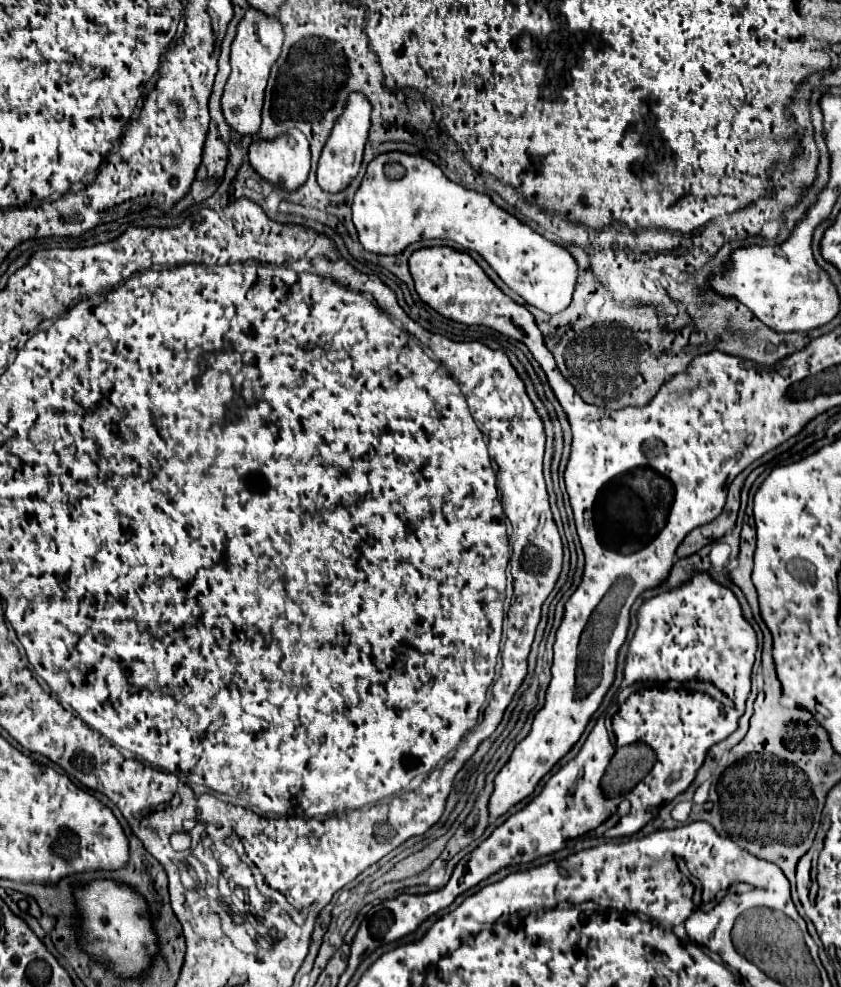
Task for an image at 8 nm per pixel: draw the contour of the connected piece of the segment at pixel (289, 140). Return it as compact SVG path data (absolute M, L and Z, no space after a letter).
M291 129L289 133L285 133L283 137L275 137L271 141L263 141L257 139L249 145L249 163L251 167L267 181L271 183L279 183L285 189L297 189L299 185L303 185L307 181L309 175L309 163L311 155L309 155L309 141L307 137L303 137L303 133L299 133L299 129Z

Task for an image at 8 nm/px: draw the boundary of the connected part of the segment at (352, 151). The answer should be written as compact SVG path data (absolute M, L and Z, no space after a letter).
M351 93L347 99L347 105L343 109L343 113L337 117L331 135L321 151L319 157L319 167L317 167L317 183L321 185L323 191L327 193L337 193L341 189L345 189L355 175L359 173L361 167L361 159L363 159L363 149L367 143L367 133L369 133L369 115L371 115L371 103L367 101L367 97L363 97L361 93Z

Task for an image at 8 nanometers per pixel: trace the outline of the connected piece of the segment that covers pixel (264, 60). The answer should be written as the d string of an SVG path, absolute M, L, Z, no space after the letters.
M249 7L243 19L237 25L237 35L231 43L231 75L225 83L223 91L223 113L231 129L239 135L255 137L261 127L261 107L263 107L263 93L269 79L271 65L279 59L283 45L283 25L277 15L265 15L259 9Z

